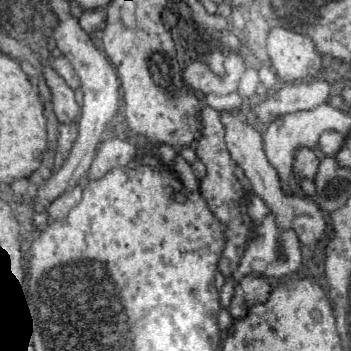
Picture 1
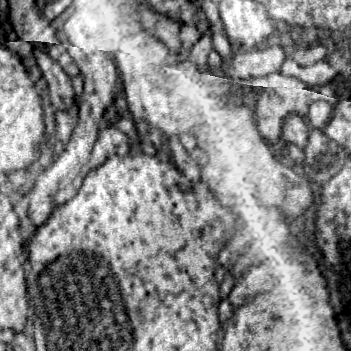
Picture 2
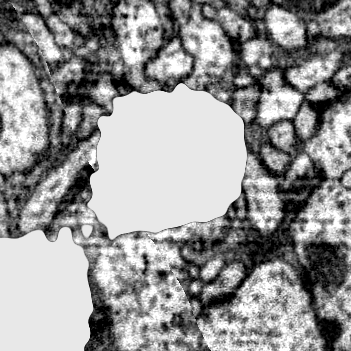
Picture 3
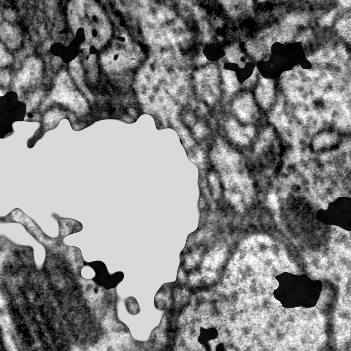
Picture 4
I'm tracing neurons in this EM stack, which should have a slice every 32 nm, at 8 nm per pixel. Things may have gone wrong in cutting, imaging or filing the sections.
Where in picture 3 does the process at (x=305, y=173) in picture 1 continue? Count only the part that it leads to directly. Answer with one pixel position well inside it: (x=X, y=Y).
(x=283, y=136)

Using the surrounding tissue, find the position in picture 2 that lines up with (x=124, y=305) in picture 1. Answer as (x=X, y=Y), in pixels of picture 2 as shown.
(x=125, y=294)

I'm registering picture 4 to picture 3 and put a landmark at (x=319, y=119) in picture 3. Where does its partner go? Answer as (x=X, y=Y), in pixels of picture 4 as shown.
(x=281, y=88)

